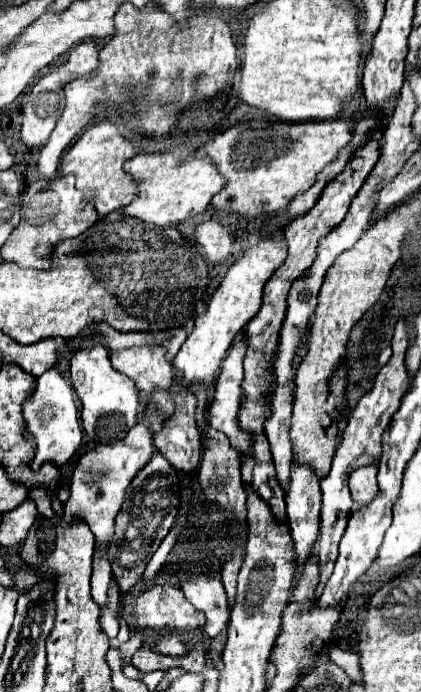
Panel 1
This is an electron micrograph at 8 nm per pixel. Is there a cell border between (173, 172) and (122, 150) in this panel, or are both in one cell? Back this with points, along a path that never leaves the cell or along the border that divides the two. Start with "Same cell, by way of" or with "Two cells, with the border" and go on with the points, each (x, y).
Two cells, with the border (120, 212), (123, 207), (130, 205), (135, 195), (138, 194), (139, 182), (123, 171), (124, 164), (130, 158), (133, 158), (134, 154)

